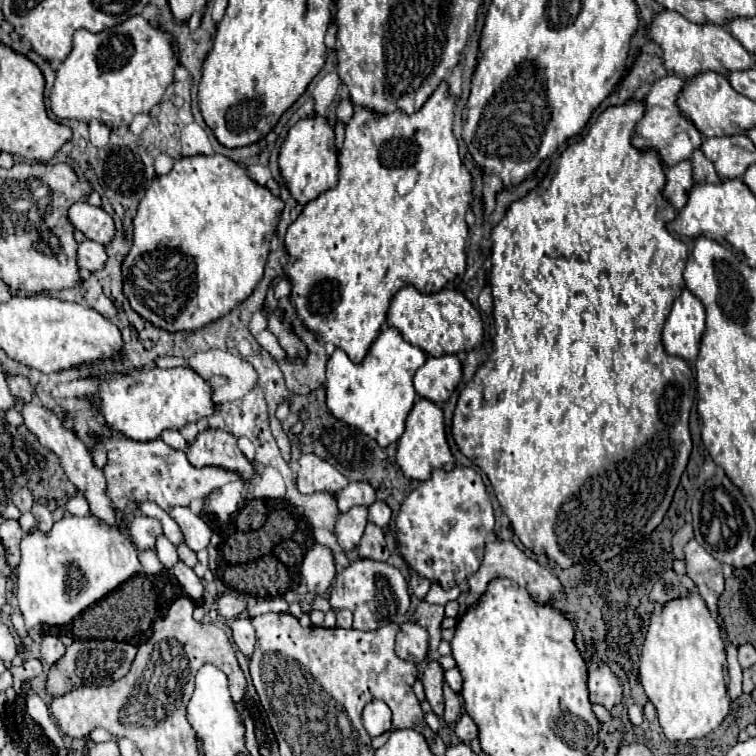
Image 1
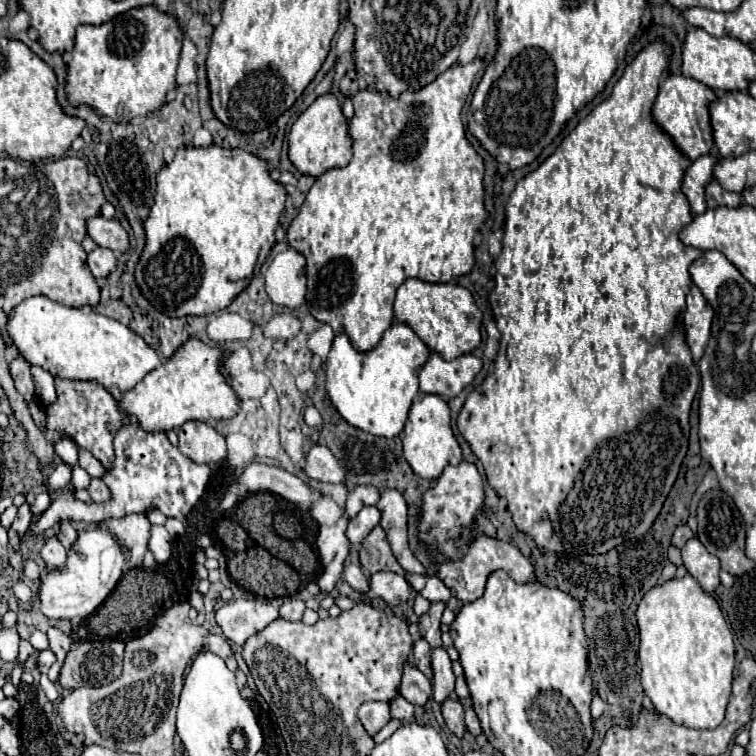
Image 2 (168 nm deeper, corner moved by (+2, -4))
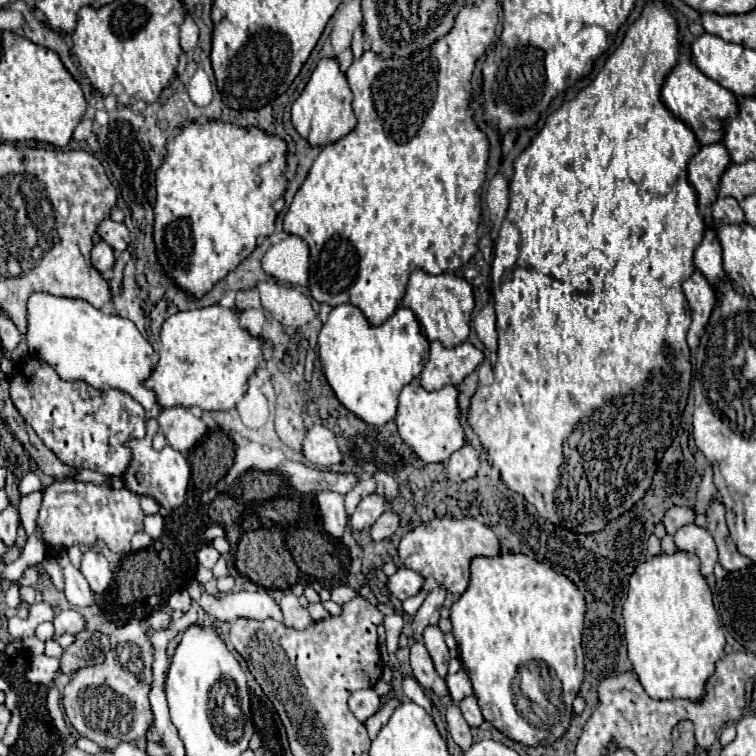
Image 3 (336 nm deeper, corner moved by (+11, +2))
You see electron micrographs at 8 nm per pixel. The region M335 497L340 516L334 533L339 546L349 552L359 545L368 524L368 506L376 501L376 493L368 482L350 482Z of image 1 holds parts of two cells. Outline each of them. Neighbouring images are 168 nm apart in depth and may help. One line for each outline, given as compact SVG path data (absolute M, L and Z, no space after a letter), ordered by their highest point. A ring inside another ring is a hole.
M350 482L335 497L340 513L348 512L355 506L368 507L376 501L374 487L368 482Z
M355 506L348 512L340 513L334 533L343 551L349 552L359 545L368 524L368 507Z

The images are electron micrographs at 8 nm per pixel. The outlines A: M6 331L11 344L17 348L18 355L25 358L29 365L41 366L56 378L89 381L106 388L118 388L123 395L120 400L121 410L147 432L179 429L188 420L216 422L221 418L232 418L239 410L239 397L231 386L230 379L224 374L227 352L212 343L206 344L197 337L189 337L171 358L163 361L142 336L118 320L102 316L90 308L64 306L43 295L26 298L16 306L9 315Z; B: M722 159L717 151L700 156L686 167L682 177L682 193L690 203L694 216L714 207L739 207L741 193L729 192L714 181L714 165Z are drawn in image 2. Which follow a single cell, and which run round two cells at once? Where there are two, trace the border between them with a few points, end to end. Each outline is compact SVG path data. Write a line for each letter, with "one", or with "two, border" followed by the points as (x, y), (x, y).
A: two, border (163, 361), (155, 369), (149, 371), (132, 388), (122, 393)
B: two, border (712, 180), (705, 186), (705, 204), (708, 208)

